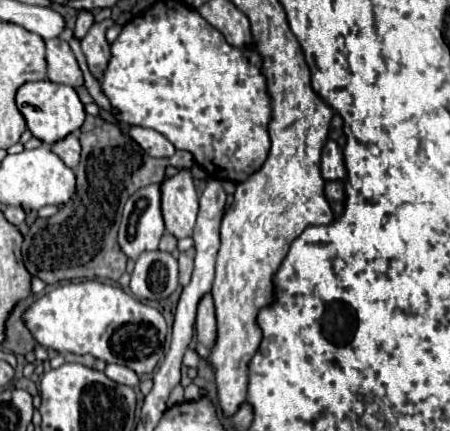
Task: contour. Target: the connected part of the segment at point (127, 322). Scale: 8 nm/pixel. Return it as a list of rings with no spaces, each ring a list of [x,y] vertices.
[[[98,280],[78,284],[68,282],[50,290],[36,304],[32,304],[32,308],[24,314],[24,322],[44,348],[52,348],[56,352],[92,354],[106,364],[124,364],[138,376],[152,374],[164,358],[164,316],[156,308],[126,294],[122,288]]]

